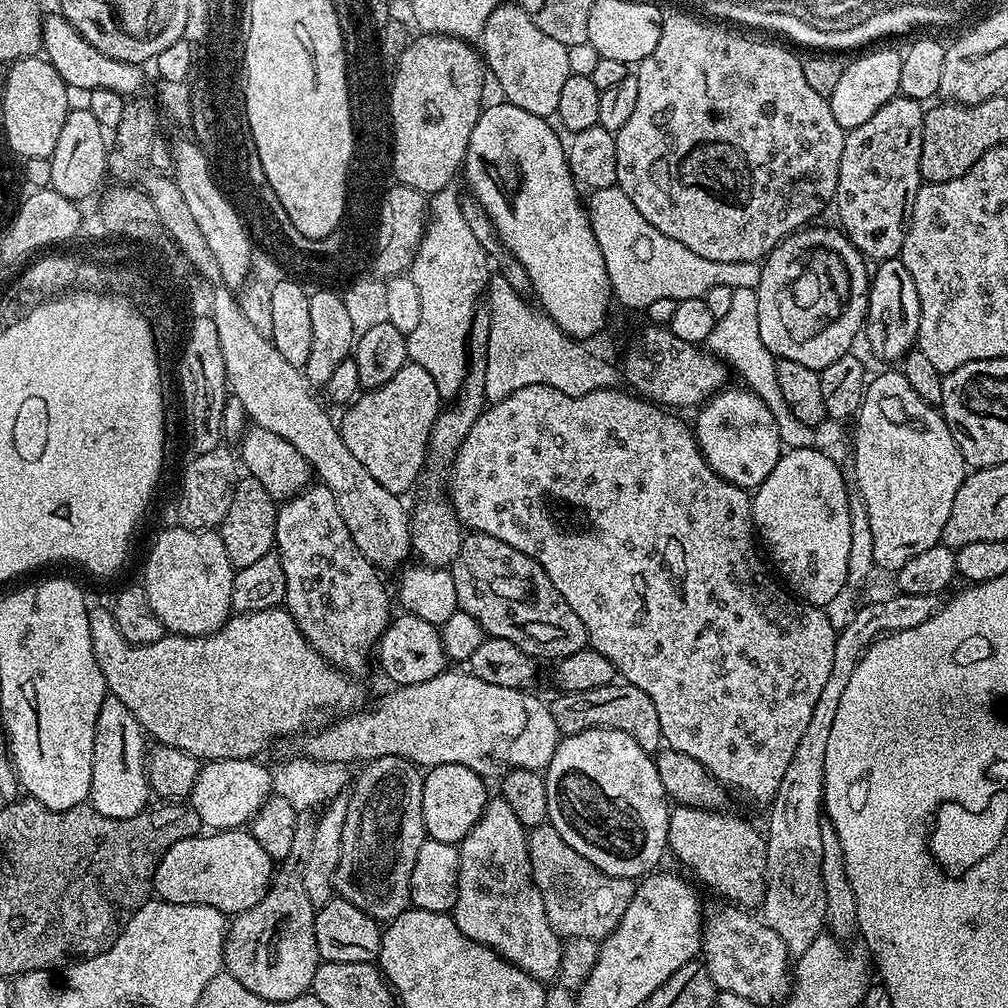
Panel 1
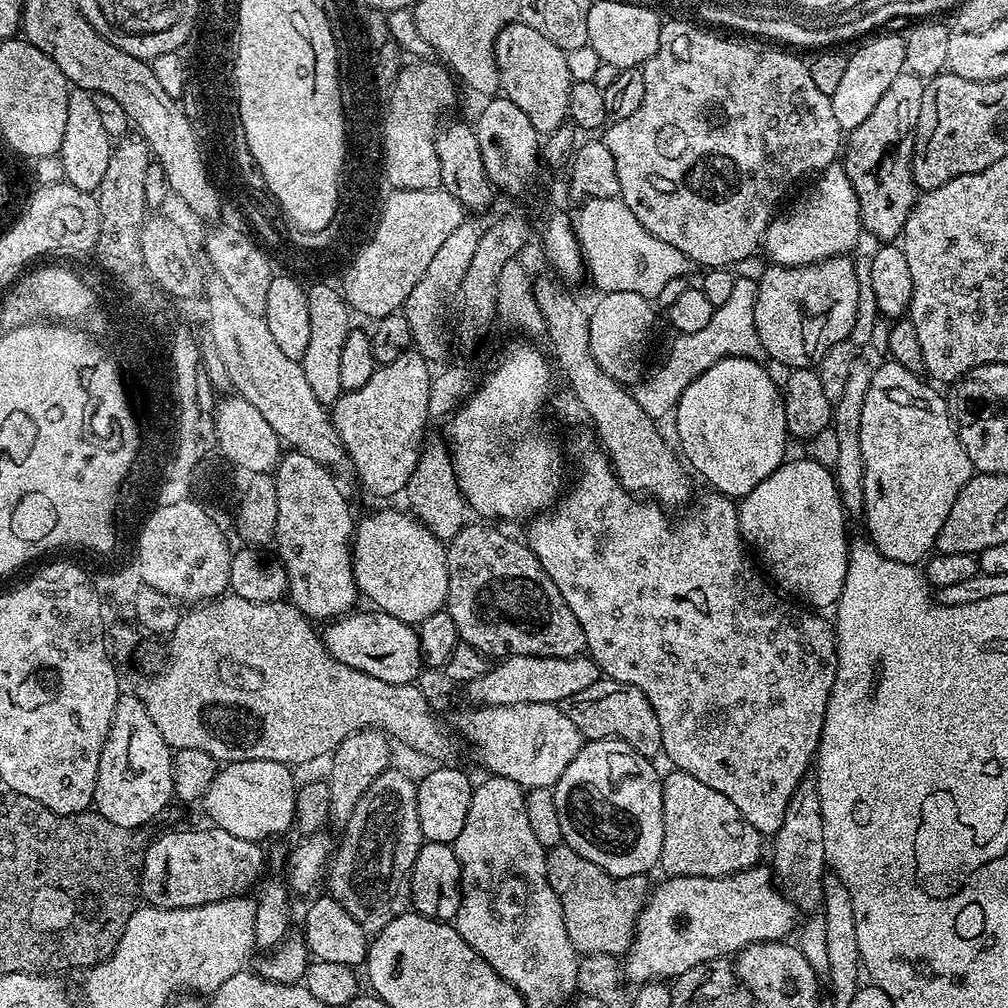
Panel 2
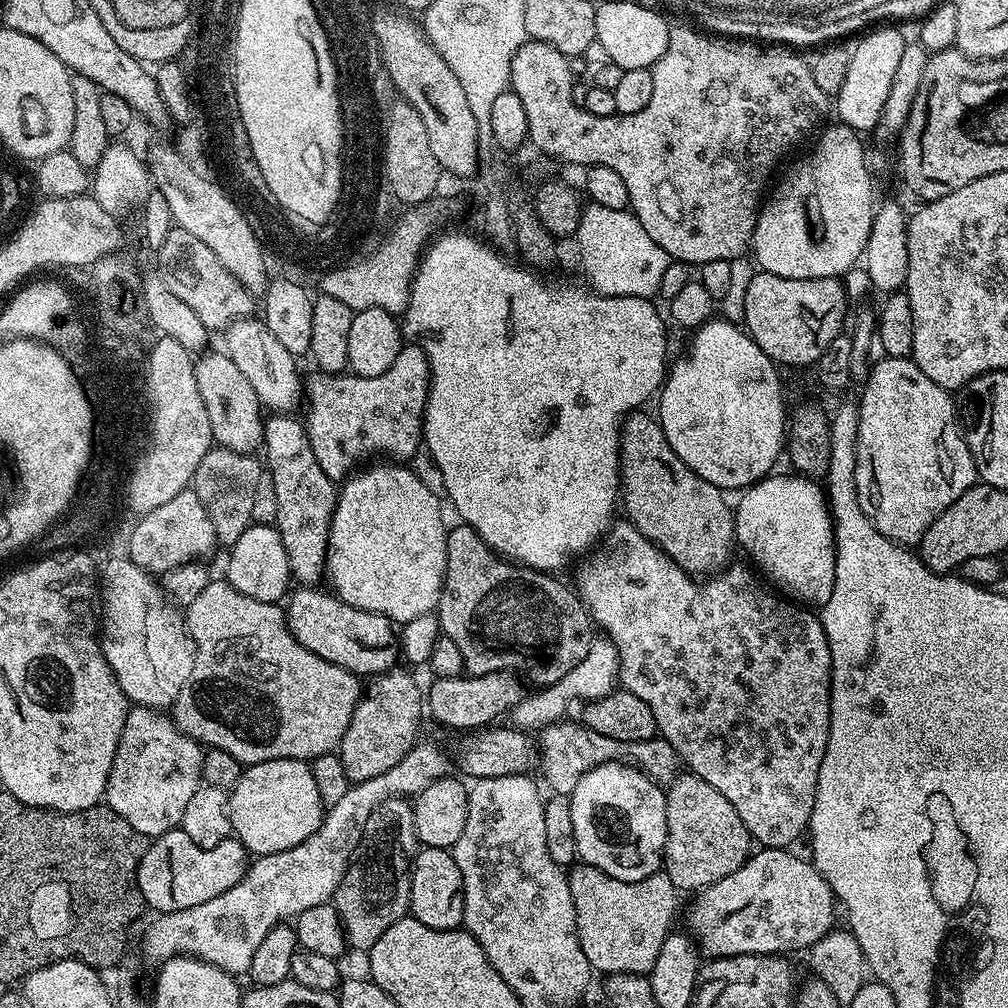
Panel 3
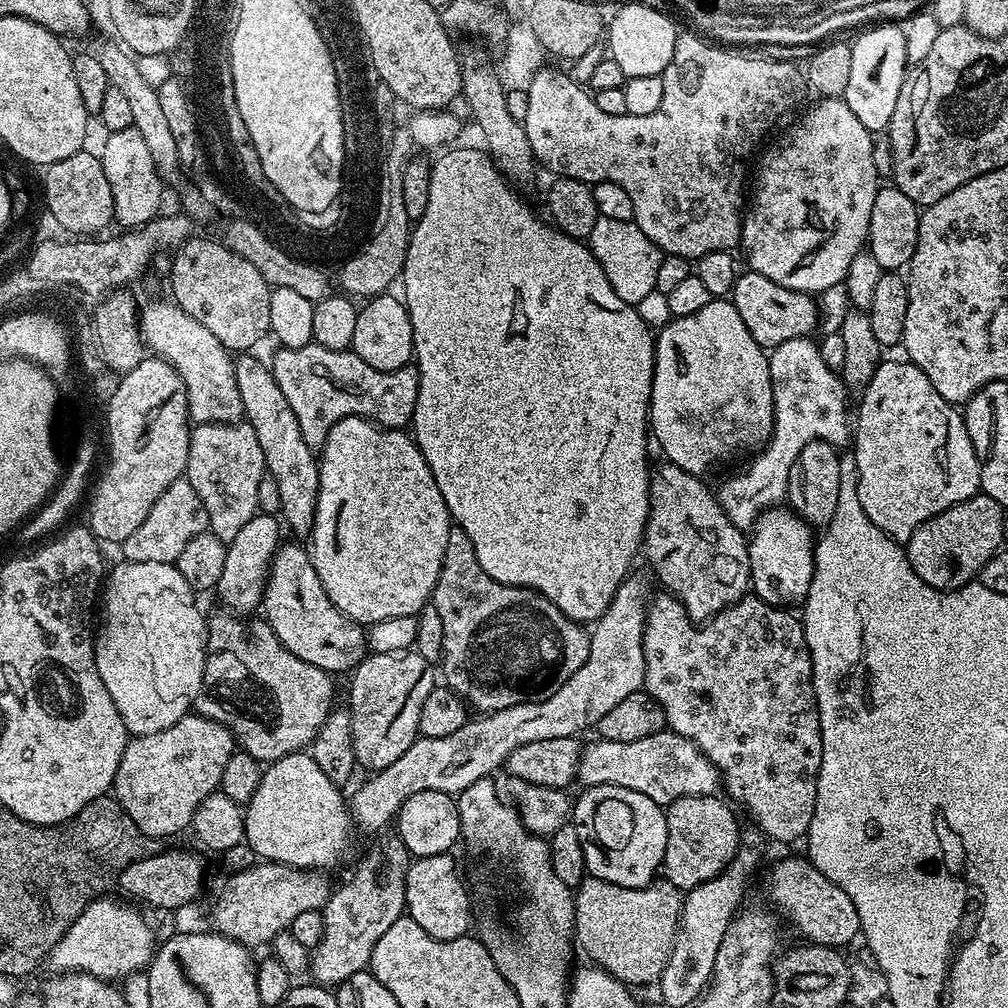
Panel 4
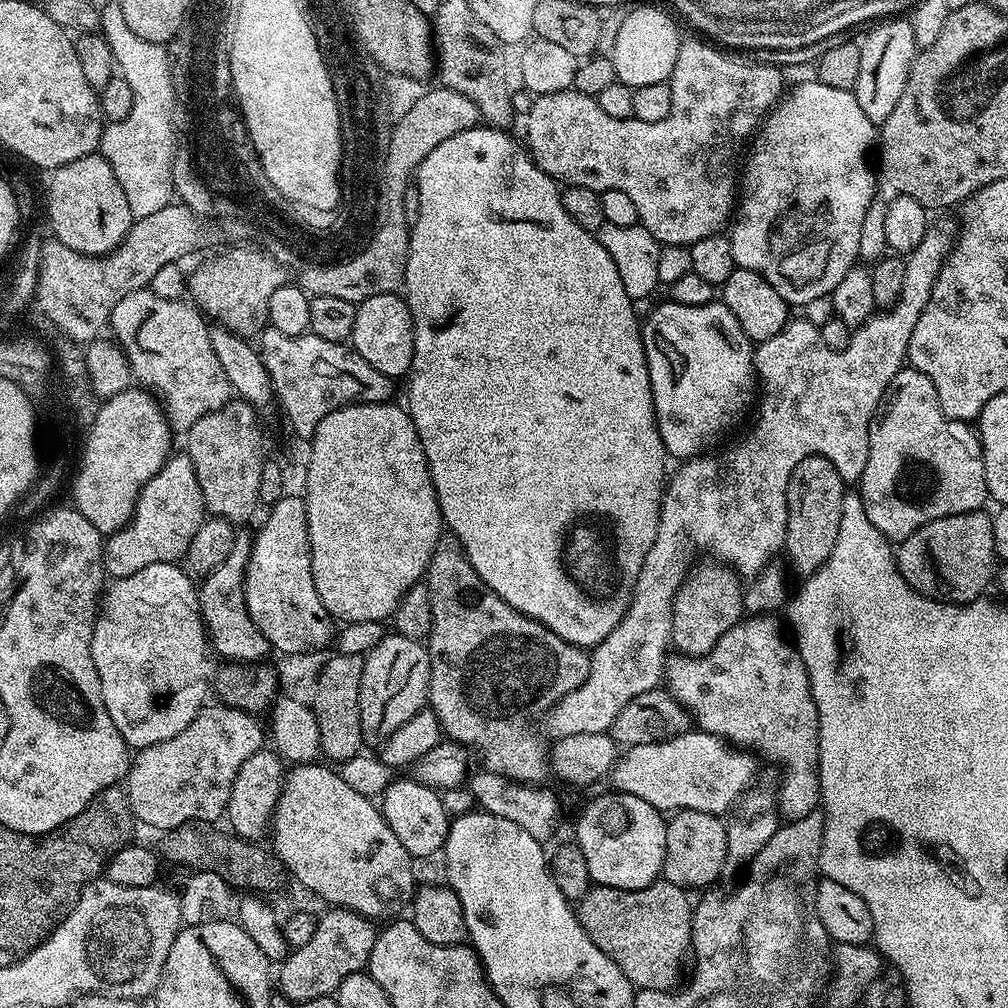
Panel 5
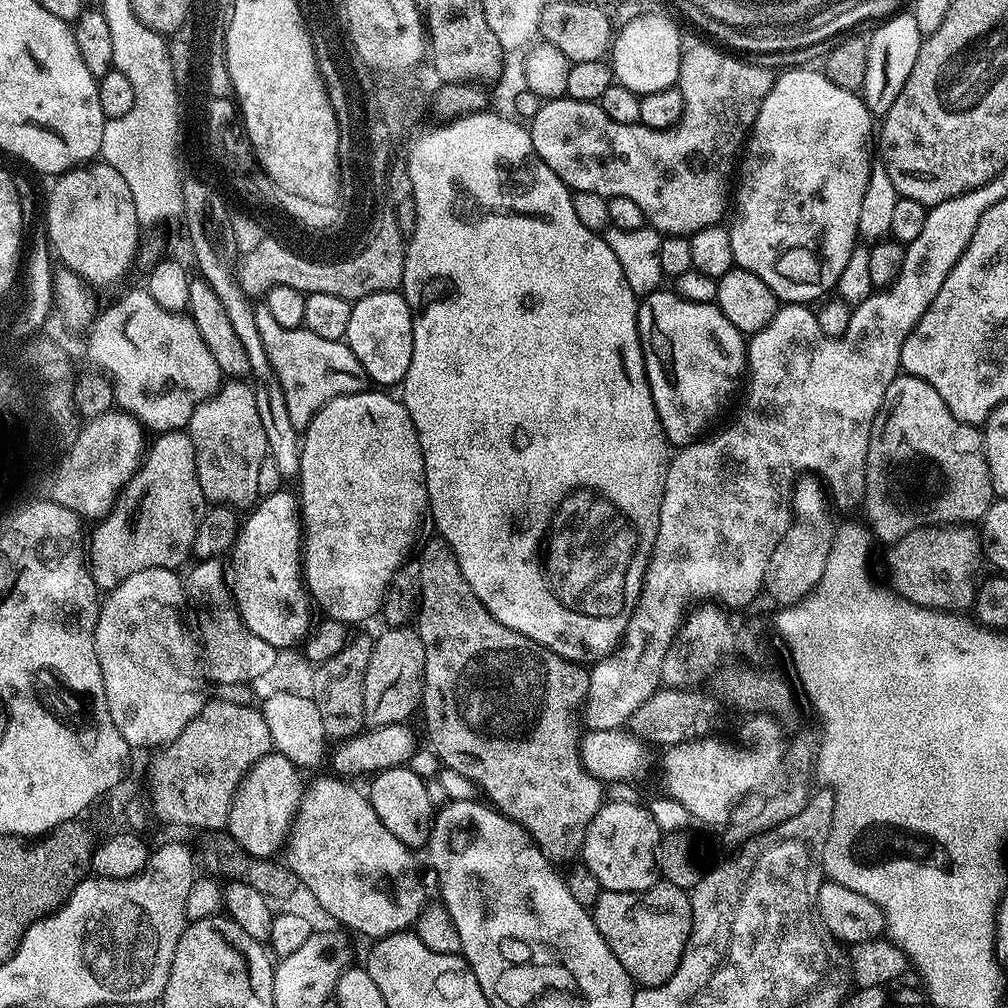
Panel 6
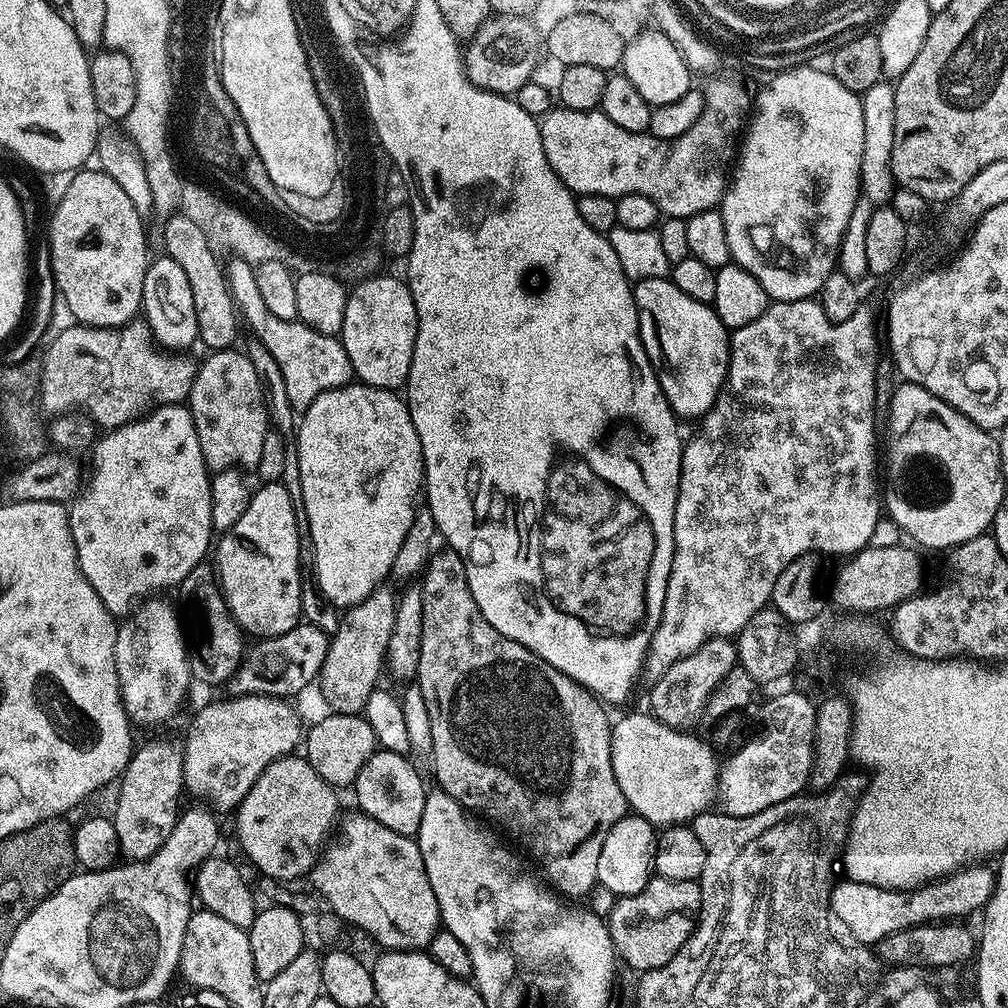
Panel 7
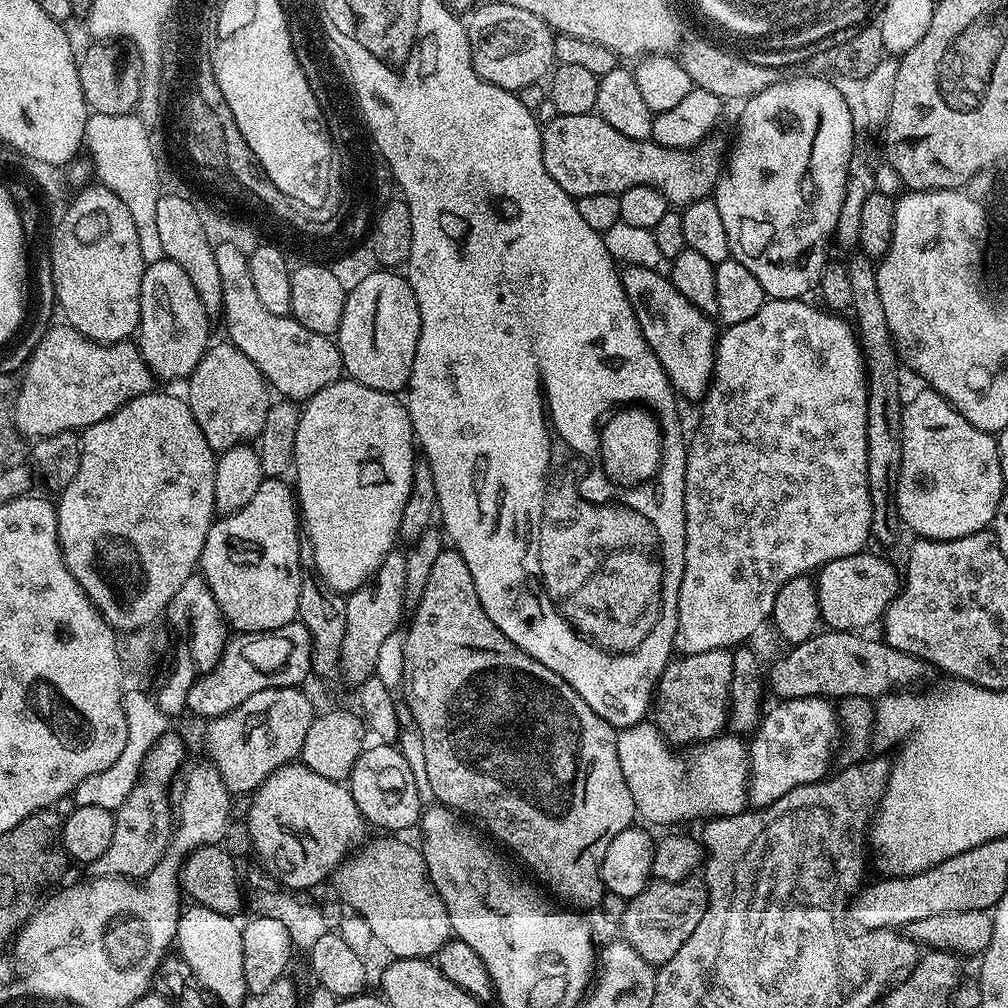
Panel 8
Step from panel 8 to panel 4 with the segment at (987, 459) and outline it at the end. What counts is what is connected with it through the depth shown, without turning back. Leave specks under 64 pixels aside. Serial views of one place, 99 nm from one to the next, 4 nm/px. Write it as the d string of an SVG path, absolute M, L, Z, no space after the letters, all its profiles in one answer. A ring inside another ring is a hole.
M885 359L877 364L870 382L859 397L859 400L861 399L860 409L857 412L855 409L854 412L854 444L856 440L854 455L858 470L858 502L862 502L862 510L866 510L866 518L870 518L870 522L874 522L874 526L878 526L878 530L882 530L893 540L907 542L914 534L914 530L918 530L918 526L922 526L930 518L950 510L950 506L958 506L958 502L966 502L966 498L980 492L980 460L976 457L976 451L970 442L970 434L964 425L961 409L955 404L948 404L946 398L942 398L942 394L938 394L938 390L934 390L930 378L926 378L926 374L922 374L922 370L918 370L918 366L914 366L907 359L899 359Z

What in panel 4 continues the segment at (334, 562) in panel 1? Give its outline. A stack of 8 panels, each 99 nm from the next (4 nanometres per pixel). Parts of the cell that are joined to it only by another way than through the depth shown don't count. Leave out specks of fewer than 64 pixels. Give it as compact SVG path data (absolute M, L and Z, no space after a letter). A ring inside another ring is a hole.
M240 354L234 360L234 378L238 378L238 395L242 397L243 419L254 430L262 445L262 458L267 475L278 482L278 495L282 498L279 515L292 532L307 537L316 522L316 499L320 466L317 453L302 439L298 418L290 410L290 402L282 394L282 386L274 378L271 367L256 354Z

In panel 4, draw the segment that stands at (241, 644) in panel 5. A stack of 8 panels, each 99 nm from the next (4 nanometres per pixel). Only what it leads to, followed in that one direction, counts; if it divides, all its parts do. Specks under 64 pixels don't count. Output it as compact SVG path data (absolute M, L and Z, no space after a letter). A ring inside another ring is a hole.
M257 514L242 526L242 530L233 540L227 541L226 563L222 570L222 578L218 578L214 589L217 596L225 604L227 611L232 614L252 614L261 607L264 599L264 587L268 581L268 572L272 569L272 560L276 550L282 543L280 537L282 524L276 516Z

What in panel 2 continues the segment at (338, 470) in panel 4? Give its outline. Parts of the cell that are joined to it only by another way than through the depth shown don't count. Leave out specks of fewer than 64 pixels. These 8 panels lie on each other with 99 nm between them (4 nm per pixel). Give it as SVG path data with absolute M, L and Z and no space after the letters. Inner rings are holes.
M384 508L354 528L352 542L352 573L357 589L368 595L369 605L379 611L390 614L402 622L418 626L430 614L441 611L448 602L448 553L445 541L424 527L415 516L407 511L399 512L396 508Z

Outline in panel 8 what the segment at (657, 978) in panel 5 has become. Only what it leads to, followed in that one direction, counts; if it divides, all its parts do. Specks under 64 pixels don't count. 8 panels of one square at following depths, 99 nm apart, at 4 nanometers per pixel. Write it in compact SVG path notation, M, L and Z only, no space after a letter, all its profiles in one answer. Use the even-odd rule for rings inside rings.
M700 878L682 882L656 880L627 903L625 916L618 925L619 931L624 931L621 932L622 939L646 958L648 964L659 966L670 962L670 958L686 946L686 938L690 938L698 922L702 922L702 914L706 914L708 905L708 886Z

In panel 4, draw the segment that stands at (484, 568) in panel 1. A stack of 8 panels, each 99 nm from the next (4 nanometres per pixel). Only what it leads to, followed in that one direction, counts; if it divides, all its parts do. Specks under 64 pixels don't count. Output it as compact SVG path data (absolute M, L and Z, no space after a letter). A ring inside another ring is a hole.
M455 526L452 527L450 534L446 538L446 554L442 554L442 570L438 574L438 582L434 586L430 602L438 610L438 615L442 617L442 654L440 655L440 660L442 665L444 664L443 683L456 696L459 696L465 705L471 706L473 709L476 707L475 711L480 714L506 710L510 706L550 698L550 694L554 694L554 690L558 690L558 686L562 686L571 678L574 670L578 670L584 665L586 658L590 654L592 638L589 629L583 623L571 620L569 616L562 614L562 610L558 610L558 606L554 606L554 602L550 602L550 598L546 598L540 592L534 591L533 588L519 588L513 584L503 584L494 578L490 578L490 574L486 574L486 570L482 570L482 566L476 561L474 542L470 542L470 538L466 538L464 531Z

